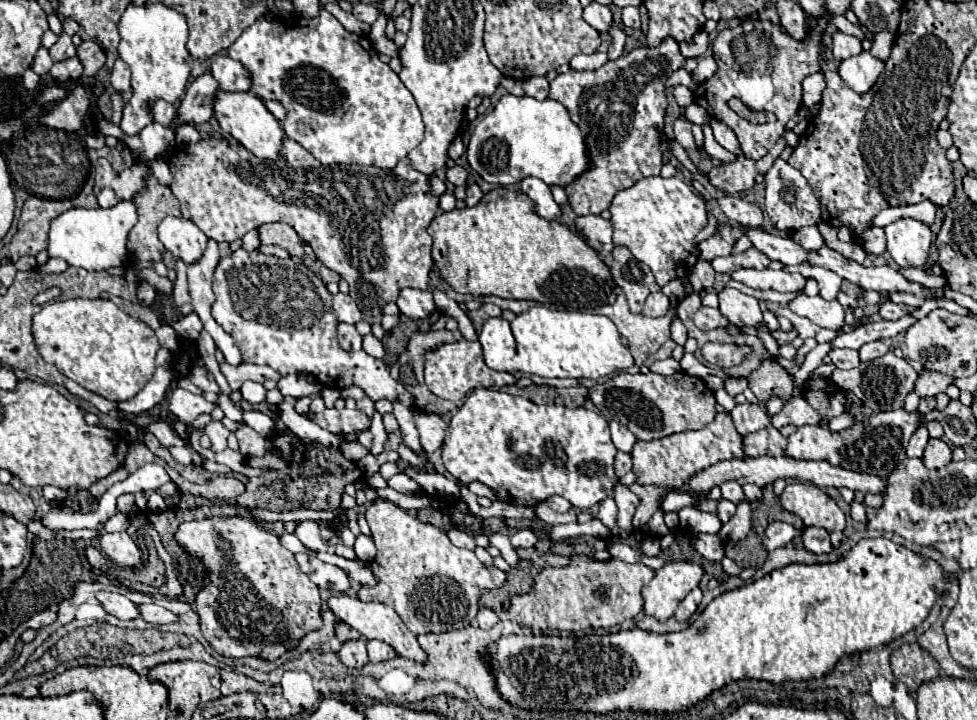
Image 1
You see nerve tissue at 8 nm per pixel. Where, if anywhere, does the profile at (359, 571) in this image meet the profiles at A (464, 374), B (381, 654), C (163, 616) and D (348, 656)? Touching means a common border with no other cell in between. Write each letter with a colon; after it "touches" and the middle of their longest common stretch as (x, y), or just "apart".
A: apart
B: apart
C: apart
D: apart

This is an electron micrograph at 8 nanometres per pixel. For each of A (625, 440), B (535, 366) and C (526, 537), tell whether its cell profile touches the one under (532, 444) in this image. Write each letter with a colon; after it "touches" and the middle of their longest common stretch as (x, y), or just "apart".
A: touches (610, 437)
B: apart
C: apart

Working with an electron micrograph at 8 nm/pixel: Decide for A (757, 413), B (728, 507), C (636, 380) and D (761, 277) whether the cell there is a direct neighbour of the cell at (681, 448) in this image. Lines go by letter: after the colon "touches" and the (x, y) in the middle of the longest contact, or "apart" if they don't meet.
A: touches (734, 426)
B: apart
C: touches (678, 432)
D: apart

